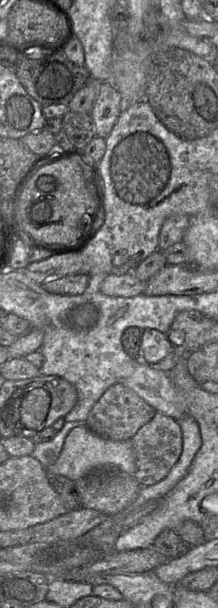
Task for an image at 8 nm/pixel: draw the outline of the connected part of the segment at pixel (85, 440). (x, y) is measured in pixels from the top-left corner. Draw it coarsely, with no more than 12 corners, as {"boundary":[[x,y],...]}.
{"boundary":[[83,424],[69,432],[49,474],[76,481],[92,472],[135,473],[130,439]]}

